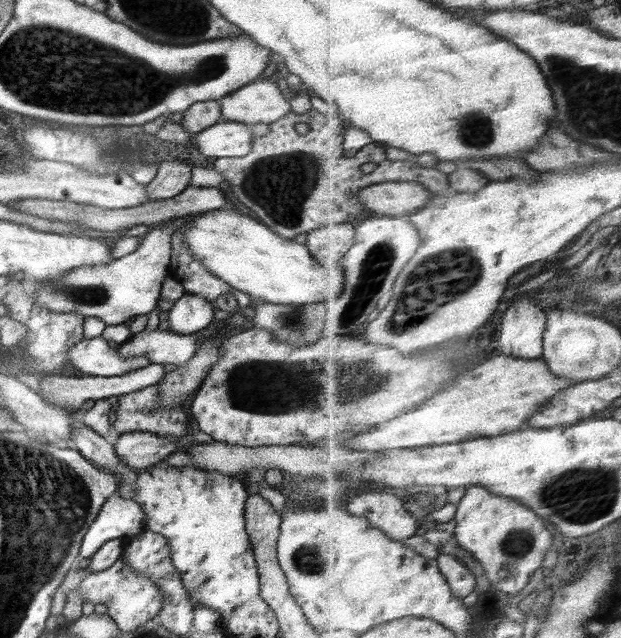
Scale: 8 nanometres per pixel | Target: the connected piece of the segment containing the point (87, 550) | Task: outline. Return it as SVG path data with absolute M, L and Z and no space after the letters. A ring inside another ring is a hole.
M119 493L103 502L93 524L85 533L77 563L90 559L103 543L120 539L125 540L141 533L146 527L146 513L135 500L125 499Z

